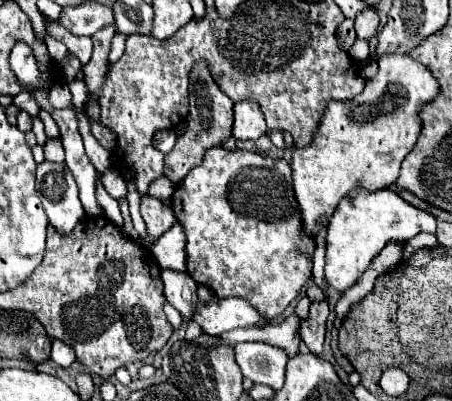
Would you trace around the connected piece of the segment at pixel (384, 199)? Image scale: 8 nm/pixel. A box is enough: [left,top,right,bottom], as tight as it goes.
[325,187,435,291]

